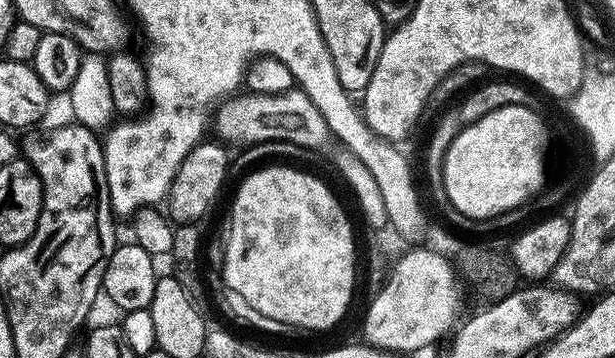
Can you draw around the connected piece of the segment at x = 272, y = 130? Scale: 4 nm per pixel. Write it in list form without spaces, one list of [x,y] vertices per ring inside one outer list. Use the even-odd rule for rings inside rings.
[[[290,89],[283,94],[244,92],[232,96],[215,117],[216,138],[227,144],[246,147],[265,141],[285,141],[296,144],[305,151],[317,149],[330,140],[326,119],[307,97],[305,91]]]

